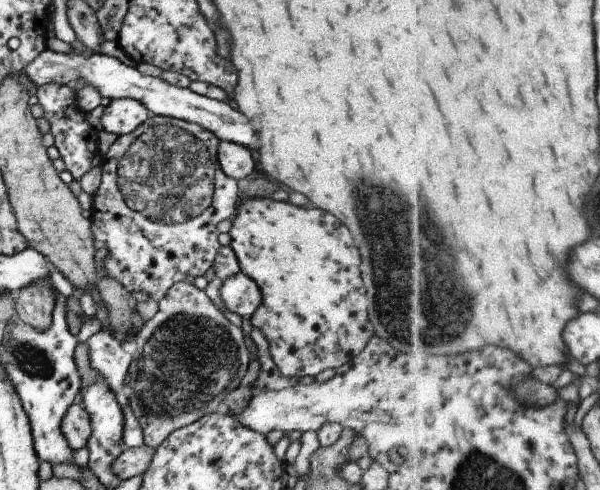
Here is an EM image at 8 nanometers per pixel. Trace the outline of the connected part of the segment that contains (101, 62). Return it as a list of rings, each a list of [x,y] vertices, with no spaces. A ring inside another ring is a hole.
[[[44,49],[31,63],[23,67],[23,73],[30,79],[33,85],[56,83],[59,85],[71,85],[76,79],[82,79],[84,85],[95,88],[100,97],[114,100],[119,98],[131,98],[143,104],[149,115],[167,116],[186,122],[200,125],[216,135],[223,141],[233,141],[249,149],[257,149],[257,135],[249,129],[247,121],[235,111],[235,107],[227,102],[215,101],[214,99],[197,95],[190,88],[180,88],[170,85],[160,78],[143,75],[136,67],[129,67],[114,57],[104,54],[92,53],[88,57],[78,52],[64,49]]]

